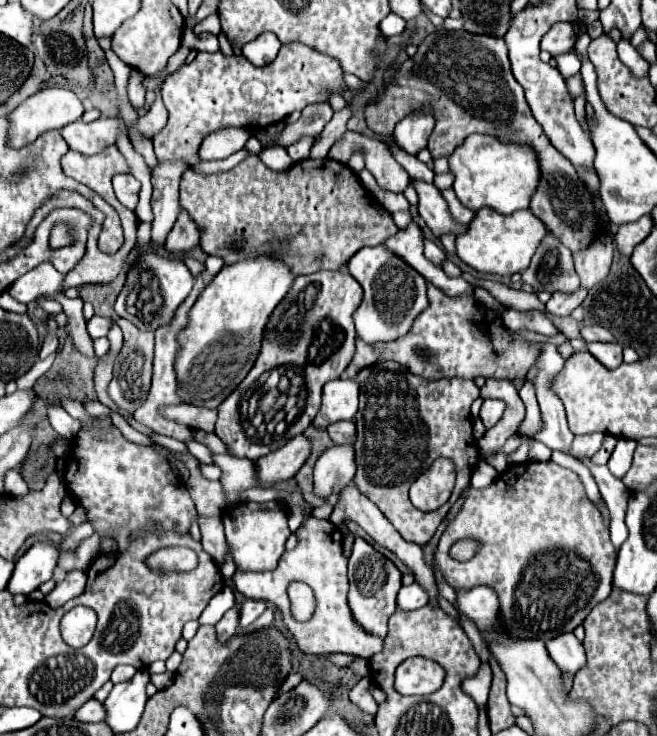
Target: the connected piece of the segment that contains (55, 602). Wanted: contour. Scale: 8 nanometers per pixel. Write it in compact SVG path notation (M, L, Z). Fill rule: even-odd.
M69 571L67 577L61 583L57 583L49 595L45 595L45 601L53 609L57 609L67 601L71 601L73 597L79 597L85 591L85 583L87 583L87 575L83 571Z

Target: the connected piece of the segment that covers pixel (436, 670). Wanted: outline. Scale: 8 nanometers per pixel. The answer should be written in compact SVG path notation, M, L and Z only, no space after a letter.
M411 657L395 672L395 689L402 695L427 695L443 685L445 673L439 663L423 657Z

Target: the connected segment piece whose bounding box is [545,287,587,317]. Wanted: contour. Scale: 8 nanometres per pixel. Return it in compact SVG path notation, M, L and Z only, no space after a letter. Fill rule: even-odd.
M579 289L575 291L575 295L561 295L559 291L555 295L551 295L551 299L547 301L547 311L551 311L553 315L559 315L559 317L565 317L569 315L575 307L579 307L583 303L583 299L587 297L587 289Z

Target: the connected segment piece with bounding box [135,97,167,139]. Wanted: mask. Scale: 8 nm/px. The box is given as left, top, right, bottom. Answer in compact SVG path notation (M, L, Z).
M157 97L157 101L149 107L149 111L135 121L135 127L145 139L153 139L165 127L165 123L167 123L167 109L161 105L161 99Z

